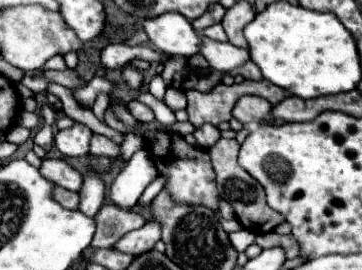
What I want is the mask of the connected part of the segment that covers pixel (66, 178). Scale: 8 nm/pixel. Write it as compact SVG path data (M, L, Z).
M46 158L40 166L40 172L44 178L54 182L56 186L62 186L66 190L78 192L82 186L82 176L78 170L74 170L66 160L62 158Z

